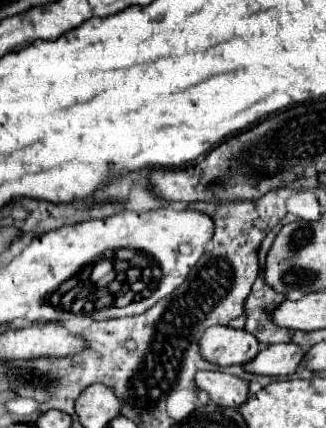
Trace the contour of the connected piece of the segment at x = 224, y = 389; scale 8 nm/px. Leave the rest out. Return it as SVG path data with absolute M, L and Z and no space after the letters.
M199 371L195 375L195 385L219 407L239 407L247 401L247 381L221 371Z

